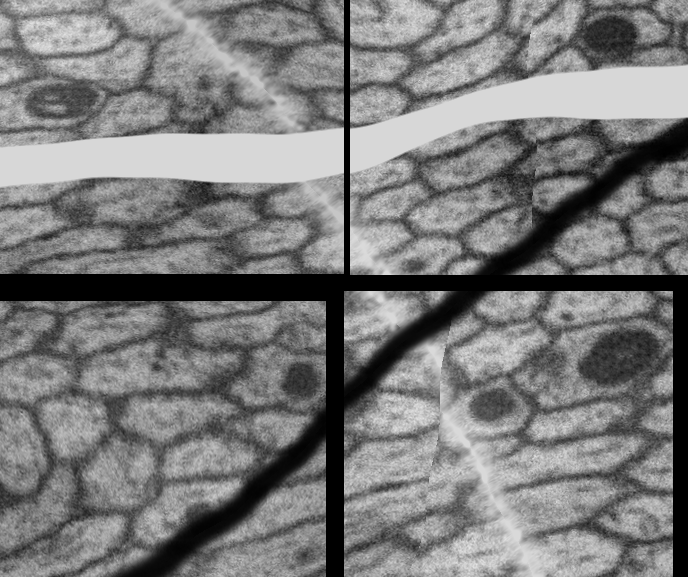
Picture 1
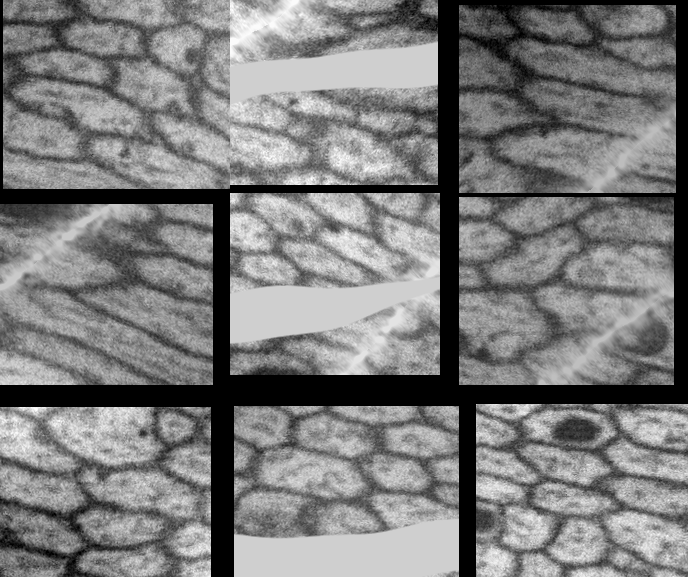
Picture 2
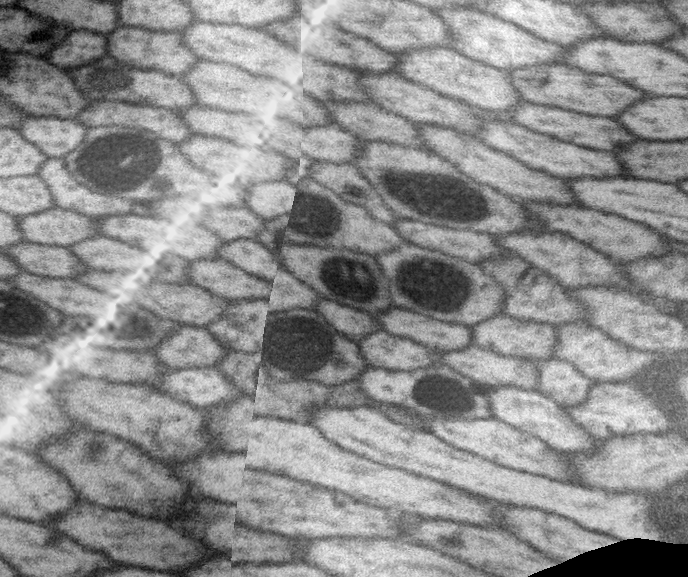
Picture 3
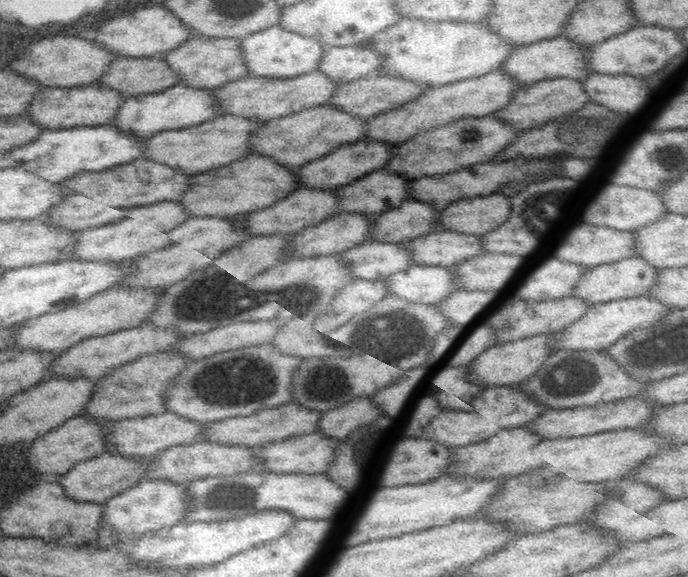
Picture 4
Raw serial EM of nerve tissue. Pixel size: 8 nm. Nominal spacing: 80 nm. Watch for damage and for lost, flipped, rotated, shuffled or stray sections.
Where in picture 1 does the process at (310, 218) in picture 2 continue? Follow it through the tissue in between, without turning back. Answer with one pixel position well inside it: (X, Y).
(427, 256)

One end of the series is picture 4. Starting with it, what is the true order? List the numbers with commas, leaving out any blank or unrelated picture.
4, 3, 1, 2

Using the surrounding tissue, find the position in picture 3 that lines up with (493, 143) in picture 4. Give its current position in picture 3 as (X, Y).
(179, 84)

